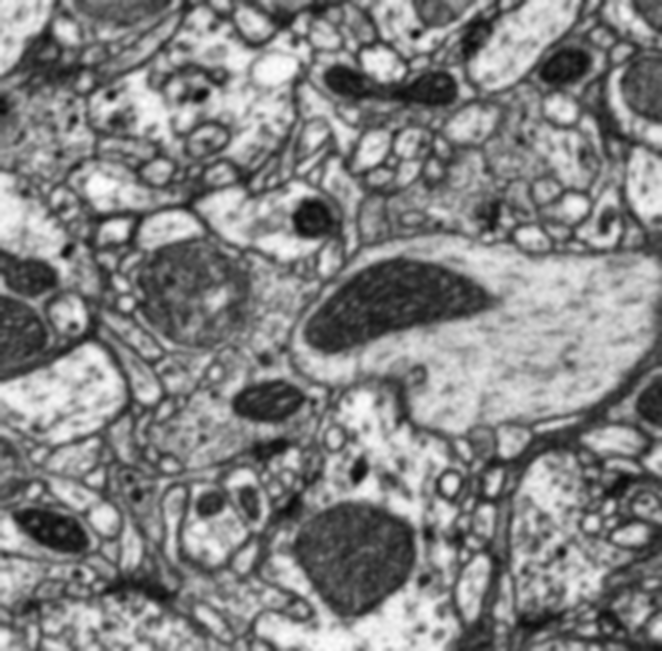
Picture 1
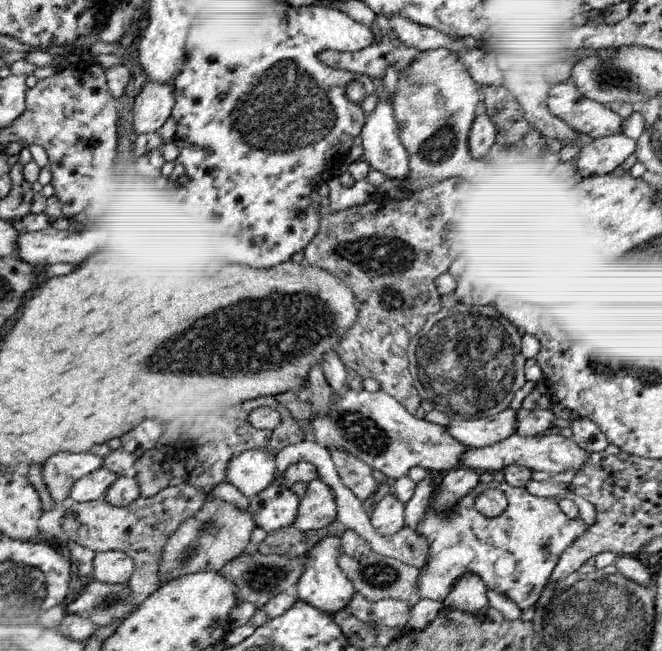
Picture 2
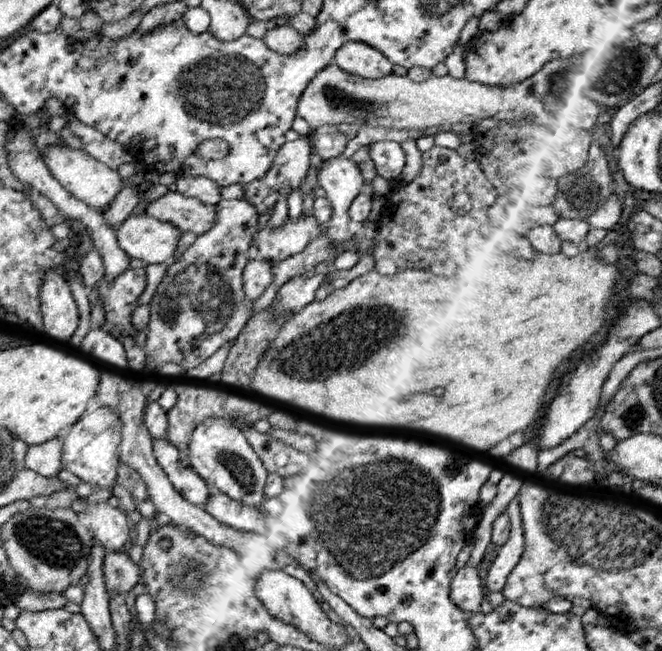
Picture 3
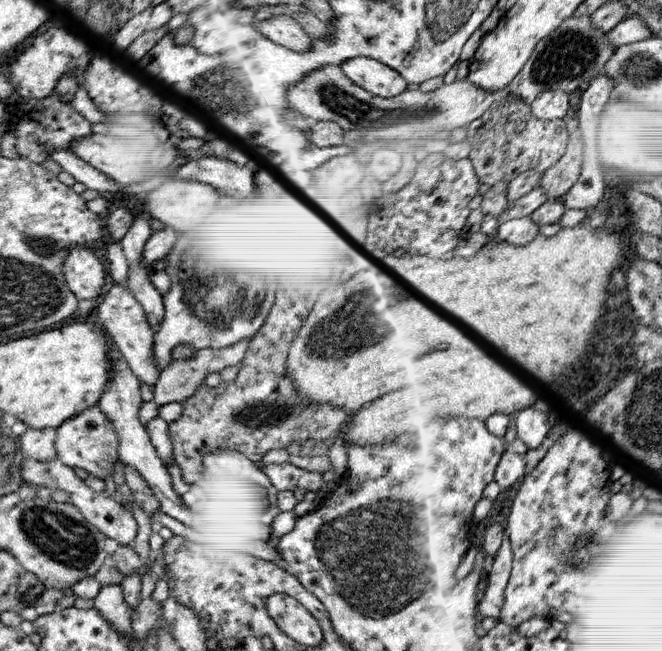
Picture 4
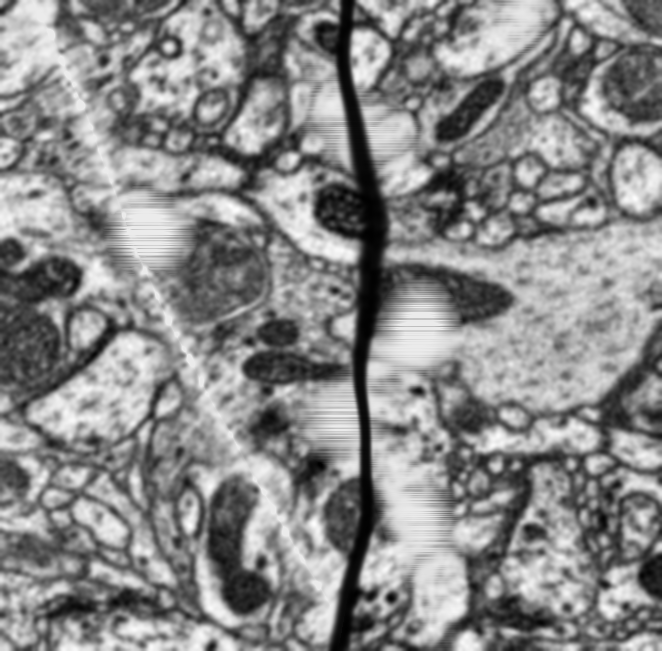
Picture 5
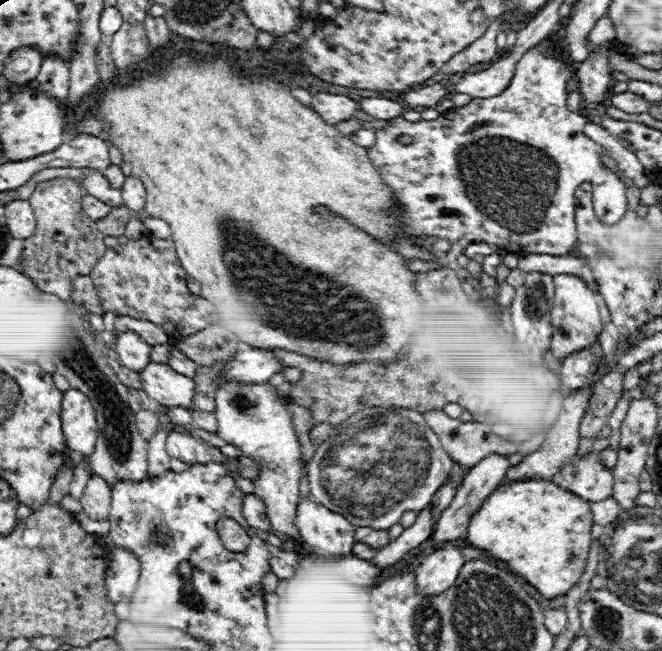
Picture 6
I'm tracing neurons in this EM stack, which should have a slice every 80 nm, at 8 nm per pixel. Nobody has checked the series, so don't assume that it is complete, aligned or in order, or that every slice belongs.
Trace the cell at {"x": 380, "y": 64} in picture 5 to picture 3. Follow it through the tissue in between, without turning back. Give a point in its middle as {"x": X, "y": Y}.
{"x": 360, "y": 60}

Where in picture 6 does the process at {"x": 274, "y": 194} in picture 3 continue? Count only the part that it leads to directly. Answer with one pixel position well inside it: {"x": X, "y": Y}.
{"x": 180, "y": 445}

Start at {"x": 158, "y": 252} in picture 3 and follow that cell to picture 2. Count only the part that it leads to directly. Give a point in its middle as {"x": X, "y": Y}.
{"x": 484, "y": 431}

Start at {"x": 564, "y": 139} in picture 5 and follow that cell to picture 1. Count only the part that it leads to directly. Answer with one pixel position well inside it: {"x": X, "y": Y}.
{"x": 527, "y": 145}

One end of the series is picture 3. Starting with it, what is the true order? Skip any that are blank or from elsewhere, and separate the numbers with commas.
3, 4, 6, 1, 2, 5

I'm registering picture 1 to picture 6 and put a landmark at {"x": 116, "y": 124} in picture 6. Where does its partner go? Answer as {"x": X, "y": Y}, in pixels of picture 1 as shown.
{"x": 615, "y": 269}

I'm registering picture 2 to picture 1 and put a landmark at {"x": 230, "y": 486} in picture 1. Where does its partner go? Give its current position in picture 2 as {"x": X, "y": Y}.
{"x": 412, "y": 168}

